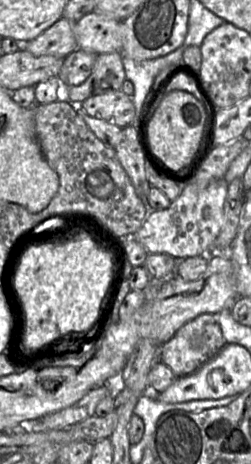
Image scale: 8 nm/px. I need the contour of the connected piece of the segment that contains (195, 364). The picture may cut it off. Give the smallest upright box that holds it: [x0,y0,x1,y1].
[159,314,227,377]

